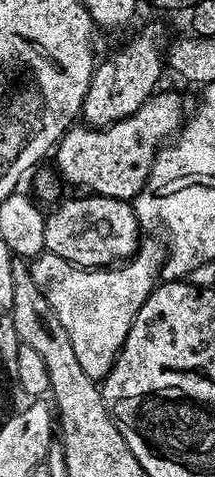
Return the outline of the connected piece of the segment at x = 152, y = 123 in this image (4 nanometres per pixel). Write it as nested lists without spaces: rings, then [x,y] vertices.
[[[157,91],[149,97],[138,111],[134,111],[132,117],[122,119],[118,123],[108,125],[104,129],[93,129],[91,127],[73,127],[60,138],[55,150],[54,168],[61,180],[72,185],[77,185],[77,190],[87,191],[97,197],[109,197],[119,201],[131,202],[142,190],[144,184],[148,182],[150,171],[154,167],[156,154],[160,152],[162,146],[169,139],[175,138],[179,134],[186,120],[186,109],[184,113],[184,101],[176,93],[163,93]]]

